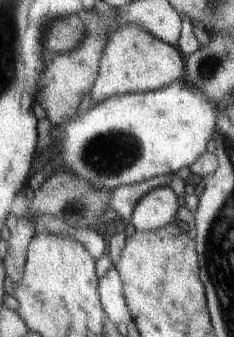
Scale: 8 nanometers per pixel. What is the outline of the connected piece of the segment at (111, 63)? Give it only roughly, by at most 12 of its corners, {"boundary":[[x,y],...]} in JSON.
{"boundary":[[134,24],[109,38],[92,106],[184,80],[186,57]]}

